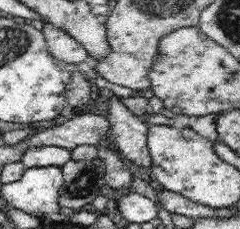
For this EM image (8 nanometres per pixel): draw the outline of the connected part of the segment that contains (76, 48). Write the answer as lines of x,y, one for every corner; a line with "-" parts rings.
47,22
42,29
47,48
57,59
76,67
82,61
88,60
86,49
65,30

